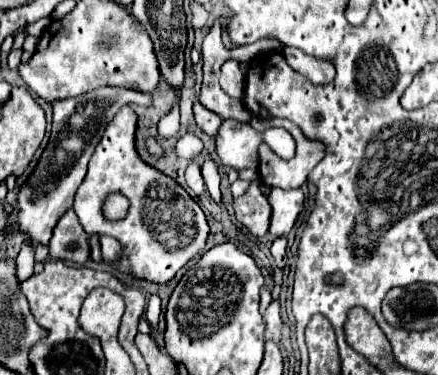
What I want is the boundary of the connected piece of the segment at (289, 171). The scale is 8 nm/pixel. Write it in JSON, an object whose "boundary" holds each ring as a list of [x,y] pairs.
{"boundary":[[[253,118],[249,122],[255,130],[267,130],[271,126],[281,126],[285,130],[289,130],[297,142],[297,154],[291,158],[291,160],[283,160],[279,158],[267,144],[261,144],[259,146],[259,174],[261,174],[261,180],[265,186],[269,188],[281,188],[281,190],[293,190],[293,188],[301,188],[305,182],[307,182],[307,176],[309,172],[323,160],[325,156],[325,144],[321,144],[321,140],[309,140],[305,138],[305,134],[301,132],[301,128],[297,128],[293,122],[289,120],[281,120],[281,118],[267,118],[267,120],[259,120],[259,118]]]}

